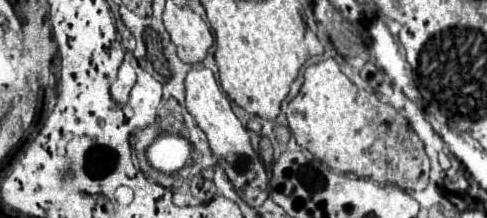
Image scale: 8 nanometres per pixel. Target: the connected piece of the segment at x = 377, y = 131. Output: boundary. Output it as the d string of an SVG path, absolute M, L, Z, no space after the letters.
M324 59L306 67L304 85L300 93L288 103L286 109L290 129L296 137L296 143L308 149L314 157L326 163L338 173L352 173L356 177L368 177L378 185L396 185L406 191L422 191L428 185L430 163L424 153L424 147L418 135L412 131L408 121L390 105L380 103L378 97L370 91L360 91L338 67L334 59Z

